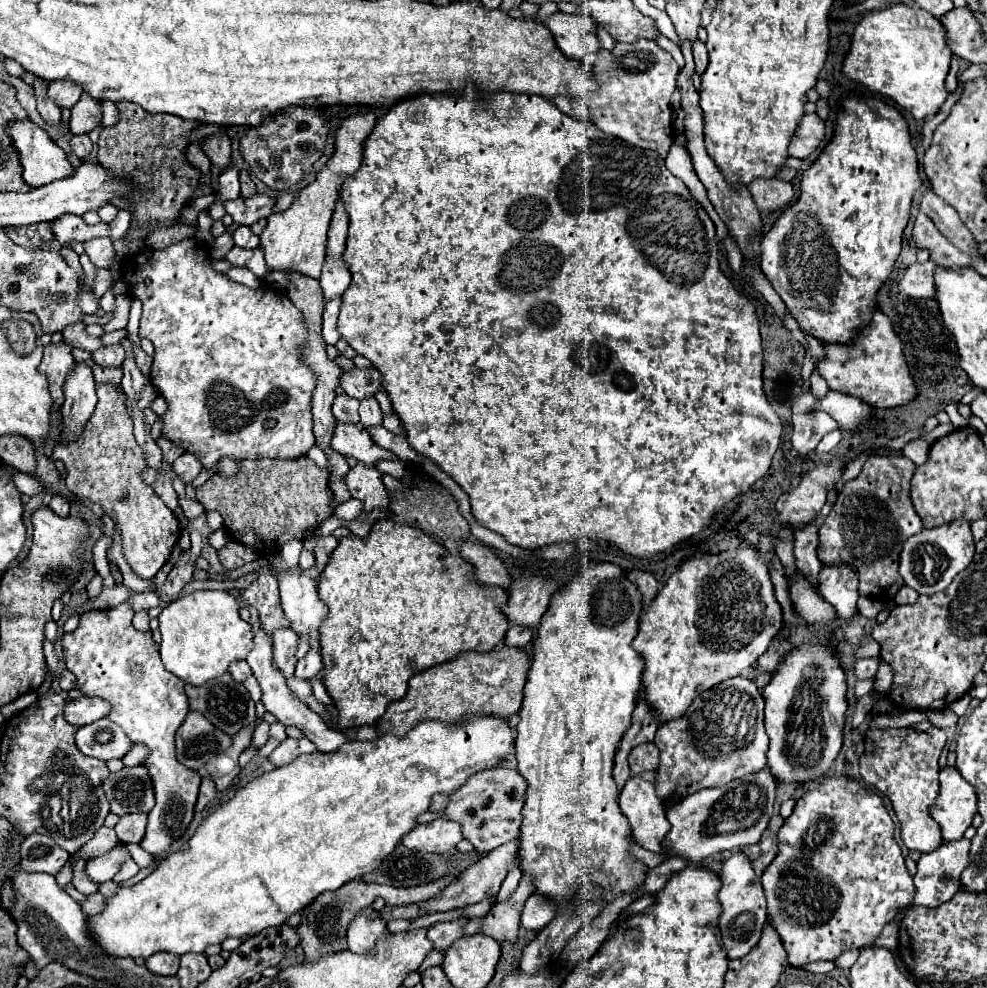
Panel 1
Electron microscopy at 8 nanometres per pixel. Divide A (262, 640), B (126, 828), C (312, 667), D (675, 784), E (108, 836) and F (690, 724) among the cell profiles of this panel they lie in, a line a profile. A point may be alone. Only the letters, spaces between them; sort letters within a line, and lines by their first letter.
A
B
C
D F
E

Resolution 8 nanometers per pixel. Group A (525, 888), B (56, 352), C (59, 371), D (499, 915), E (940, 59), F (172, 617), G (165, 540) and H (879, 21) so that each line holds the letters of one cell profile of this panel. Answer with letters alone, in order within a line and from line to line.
A D
B C
E H
F
G

